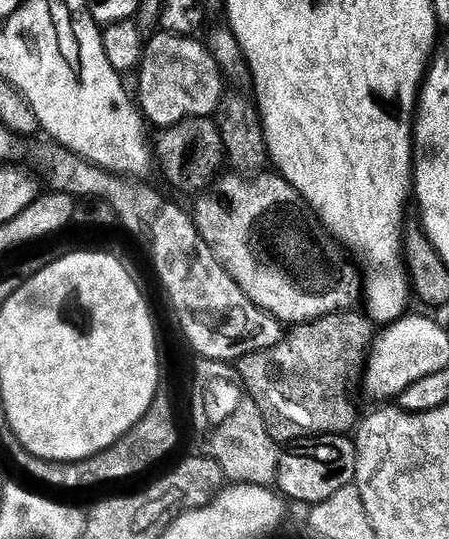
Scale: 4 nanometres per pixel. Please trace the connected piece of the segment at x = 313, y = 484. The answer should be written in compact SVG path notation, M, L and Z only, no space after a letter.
M342 434L302 438L288 445L279 455L278 489L295 502L325 502L341 489L354 483L358 459L359 451L356 450L354 441Z

